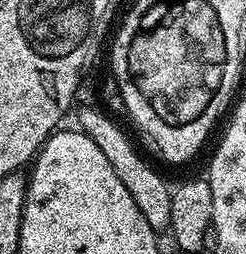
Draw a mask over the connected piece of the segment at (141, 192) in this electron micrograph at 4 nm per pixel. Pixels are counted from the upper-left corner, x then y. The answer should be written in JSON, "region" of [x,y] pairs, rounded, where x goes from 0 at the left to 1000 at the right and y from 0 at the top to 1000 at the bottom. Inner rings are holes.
{"region":[[[341,425],[317,472],[321,508],[350,524],[415,591],[415,606],[463,654],[463,685],[484,709],[492,740],[528,748],[528,780],[545,780],[553,823],[577,827],[585,866],[610,874],[622,917],[679,917],[699,890],[699,764],[703,744],[679,717],[585,634],[585,614],[537,571],[537,551],[484,504],[484,488],[411,429]]]}

